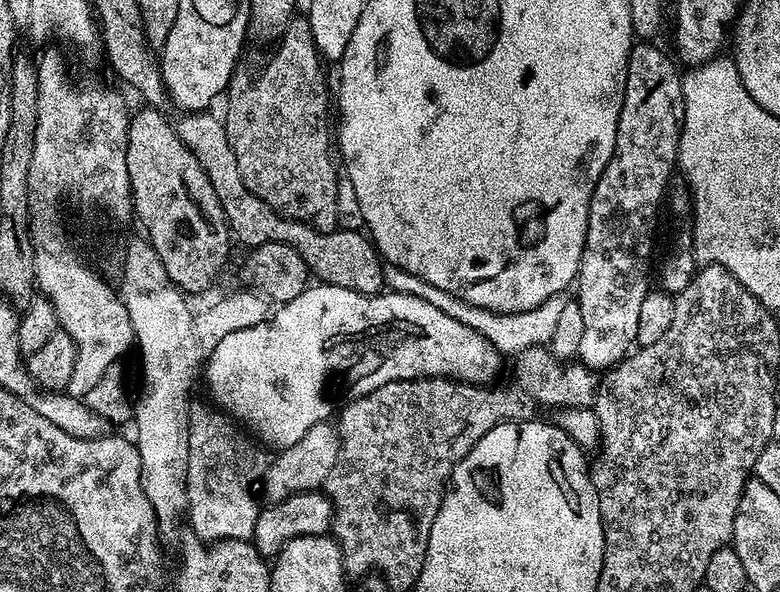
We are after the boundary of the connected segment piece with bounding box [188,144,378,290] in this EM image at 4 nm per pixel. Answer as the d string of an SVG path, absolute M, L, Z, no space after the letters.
M192 144L189 150L193 152L197 164L204 167L205 173L213 184L214 193L221 202L231 235L249 249L262 246L266 242L282 242L298 254L306 262L309 273L324 272L323 283L329 288L355 288L357 290L372 290L378 284L378 268L376 260L378 253L376 245L363 231L360 232L320 232L309 224L290 220L279 216L262 198L250 194L246 190L246 182L242 182L242 174L238 174L238 158L234 158L234 146L212 150L208 144Z

